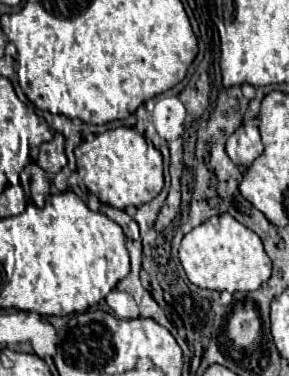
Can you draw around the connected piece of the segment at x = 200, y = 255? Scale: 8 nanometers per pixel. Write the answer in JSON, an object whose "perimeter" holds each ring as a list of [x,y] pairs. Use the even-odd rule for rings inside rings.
{"perimeter":[[[219,215],[187,233],[179,247],[179,261],[187,279],[201,289],[249,293],[257,291],[271,277],[271,259],[261,239],[231,215]]]}

